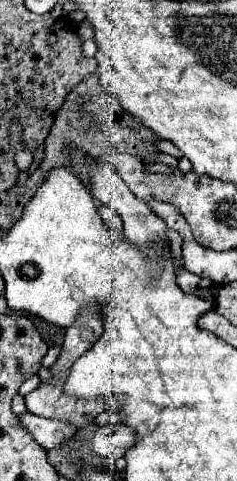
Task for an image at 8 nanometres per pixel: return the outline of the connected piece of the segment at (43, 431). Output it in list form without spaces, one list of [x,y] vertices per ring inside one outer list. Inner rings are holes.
[[[23,413],[19,415],[19,419],[43,449],[55,449],[67,443],[77,433],[75,425],[59,419],[45,419],[31,413]]]

